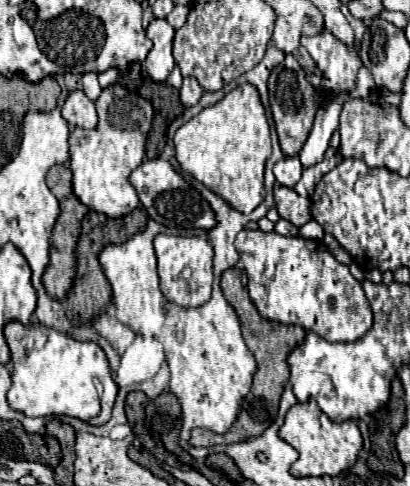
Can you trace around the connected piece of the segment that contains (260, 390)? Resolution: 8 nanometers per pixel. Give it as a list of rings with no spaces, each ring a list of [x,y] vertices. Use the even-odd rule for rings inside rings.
[[[229,268],[222,274],[222,292],[226,296],[226,300],[232,304],[232,308],[236,310],[238,318],[240,318],[240,324],[242,324],[242,334],[244,334],[244,340],[246,340],[246,346],[252,350],[252,354],[256,356],[256,362],[258,362],[258,372],[254,376],[254,384],[252,384],[252,390],[250,394],[244,398],[244,404],[242,404],[242,412],[238,416],[238,420],[234,422],[234,426],[230,428],[228,434],[214,434],[210,430],[204,430],[204,428],[194,428],[190,432],[190,440],[188,444],[190,446],[216,446],[216,444],[234,444],[234,442],[242,442],[242,440],[248,440],[248,438],[256,438],[260,436],[276,418],[278,414],[278,404],[280,404],[280,396],[284,392],[284,386],[288,382],[288,354],[294,350],[294,346],[298,346],[302,342],[302,328],[298,328],[296,332],[296,326],[292,326],[292,344],[288,340],[288,332],[290,332],[290,326],[284,326],[284,324],[278,324],[278,322],[268,322],[264,320],[256,306],[252,304],[250,296],[248,296],[248,278],[246,278],[246,272],[236,268]]]

